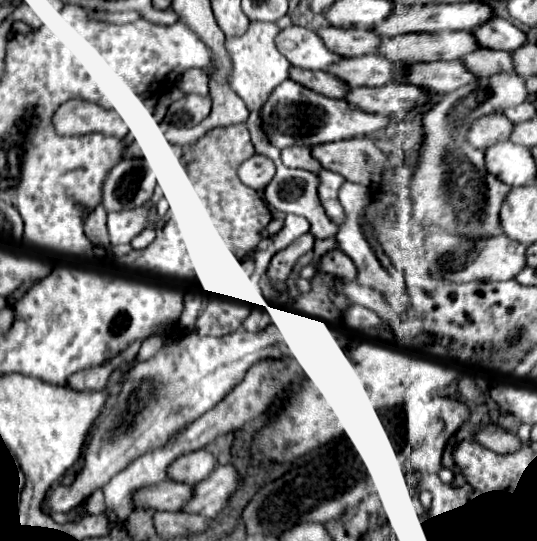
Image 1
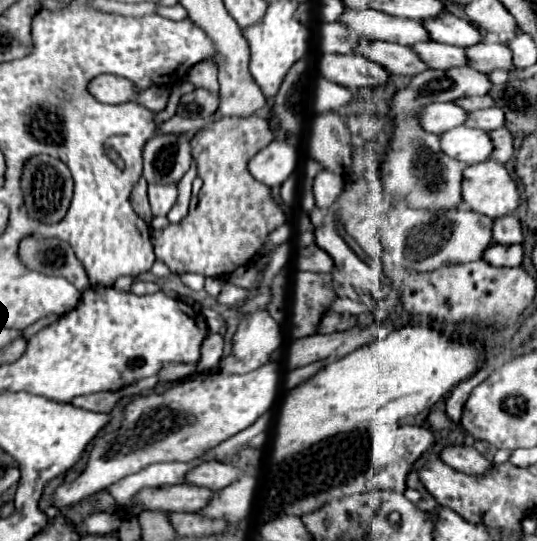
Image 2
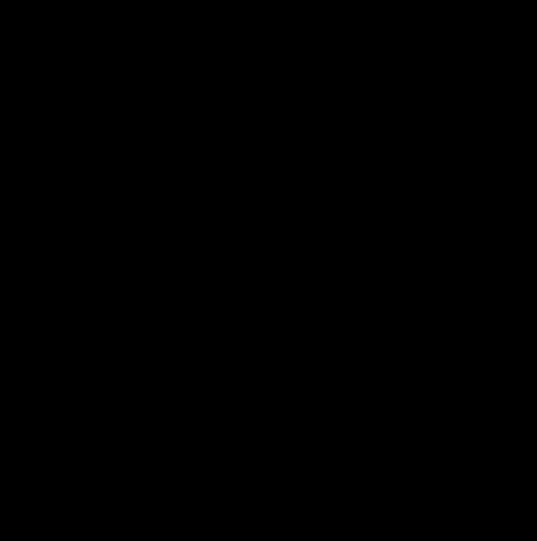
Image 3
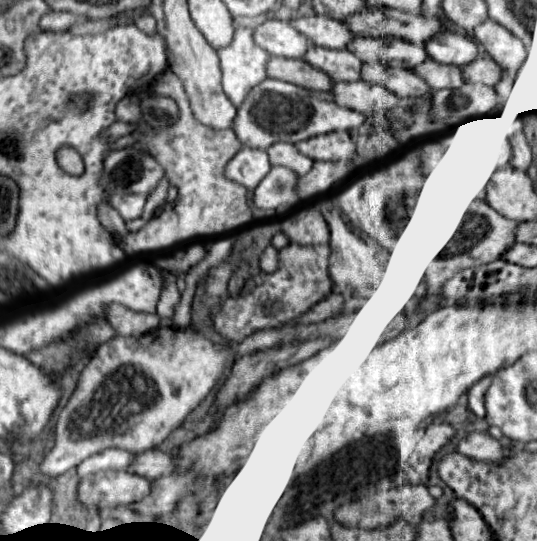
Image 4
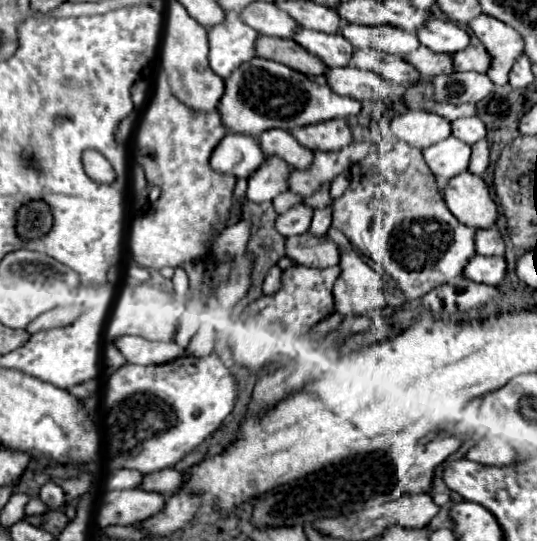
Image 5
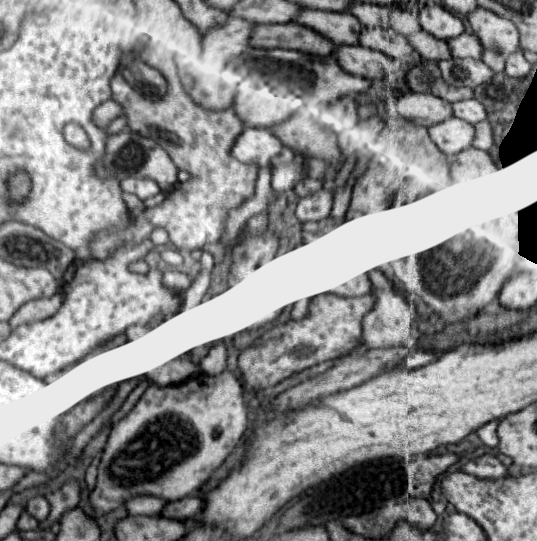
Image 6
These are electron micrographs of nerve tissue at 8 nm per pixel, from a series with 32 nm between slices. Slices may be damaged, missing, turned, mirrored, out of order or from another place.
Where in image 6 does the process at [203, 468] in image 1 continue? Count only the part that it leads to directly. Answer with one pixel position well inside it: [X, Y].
[188, 508]

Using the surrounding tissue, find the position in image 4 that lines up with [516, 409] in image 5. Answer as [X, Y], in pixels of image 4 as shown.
[522, 393]

